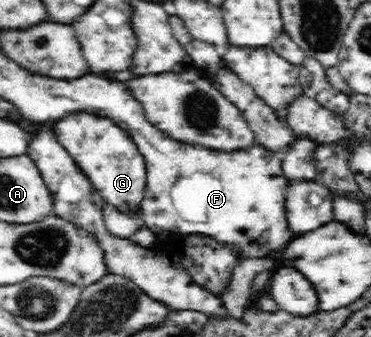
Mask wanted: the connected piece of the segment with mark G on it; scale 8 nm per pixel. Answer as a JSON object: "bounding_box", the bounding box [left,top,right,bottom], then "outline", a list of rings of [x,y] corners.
{"bounding_box":[55,113,146,210],"outline":[[[87,113],[67,115],[55,125],[55,131],[61,135],[59,142],[65,143],[63,146],[77,159],[77,164],[85,170],[107,203],[117,204],[121,210],[139,207],[146,188],[146,165],[141,152],[126,131],[119,129],[109,119]]]}

